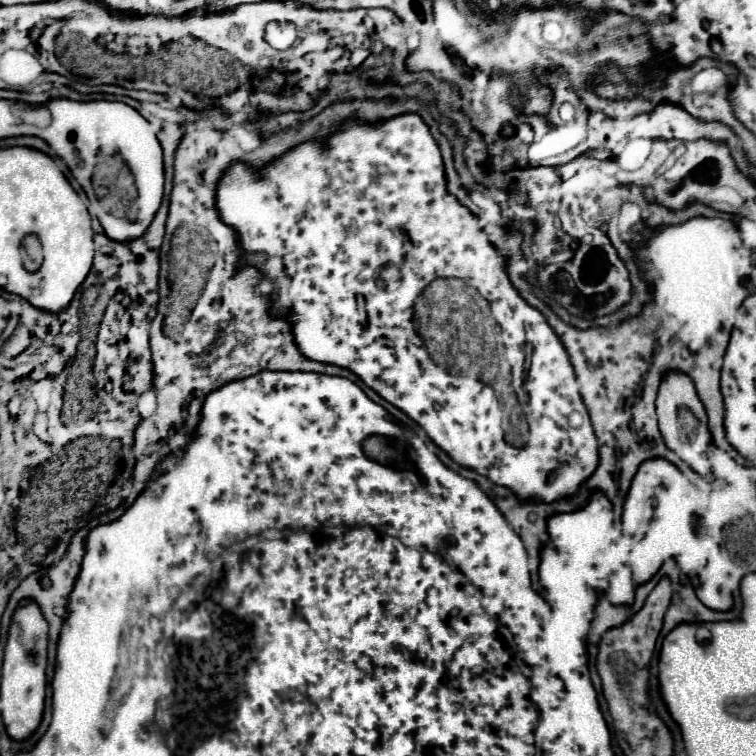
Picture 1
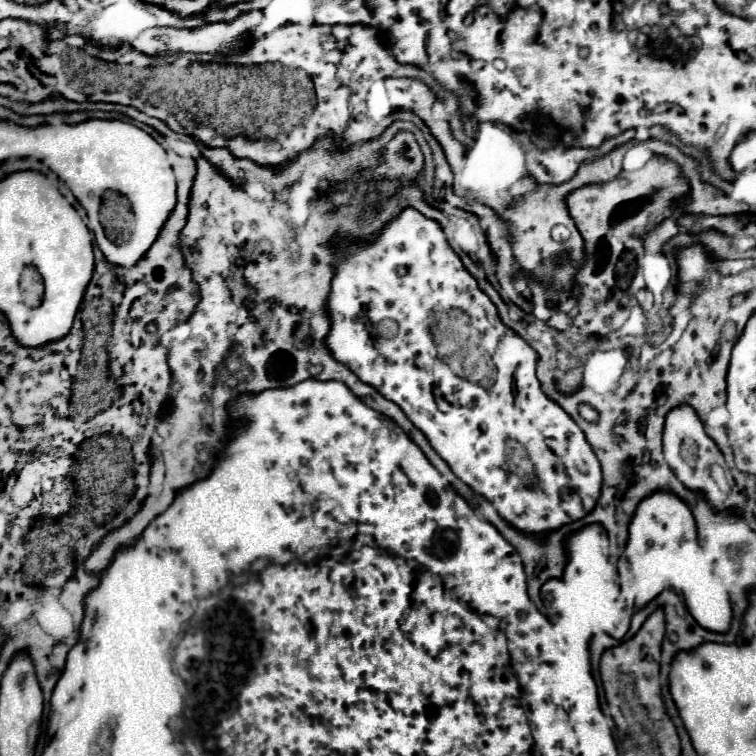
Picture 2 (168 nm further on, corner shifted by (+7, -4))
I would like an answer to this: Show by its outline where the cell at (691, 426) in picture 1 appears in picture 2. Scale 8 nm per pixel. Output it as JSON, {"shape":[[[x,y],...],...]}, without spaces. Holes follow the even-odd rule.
{"shape":[[[680,404],[676,408],[672,408],[668,414],[666,414],[666,420],[664,420],[664,436],[662,436],[662,448],[664,448],[664,460],[670,464],[670,468],[674,470],[674,474],[680,478],[680,482],[686,486],[686,488],[692,488],[692,490],[702,490],[706,500],[710,502],[710,506],[714,510],[734,510],[734,484],[730,480],[726,480],[724,484],[718,484],[712,474],[710,474],[710,466],[712,464],[718,464],[726,470],[728,474],[728,468],[726,468],[726,462],[722,458],[722,452],[718,450],[718,446],[714,444],[714,440],[708,438],[706,430],[704,430],[704,424],[702,420],[698,418],[698,414],[694,412],[692,406],[688,404]]]}

